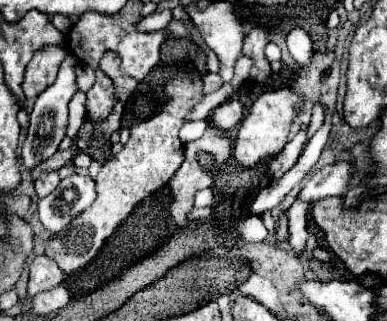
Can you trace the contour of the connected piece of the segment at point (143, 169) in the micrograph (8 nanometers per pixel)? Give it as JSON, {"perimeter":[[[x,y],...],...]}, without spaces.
{"perimeter":[[[182,66],[178,74],[166,82],[164,98],[166,102],[162,110],[148,120],[134,124],[130,128],[130,140],[126,142],[126,146],[114,158],[100,166],[100,172],[96,176],[98,196],[94,204],[86,208],[80,216],[76,216],[76,220],[72,220],[72,224],[62,234],[58,232],[48,240],[46,256],[52,258],[64,272],[70,274],[86,266],[98,254],[104,240],[126,220],[134,206],[138,206],[150,194],[166,186],[180,168],[184,160],[184,144],[178,138],[178,132],[184,124],[184,116],[188,116],[194,106],[204,98],[200,76],[192,76],[192,72]]]}

